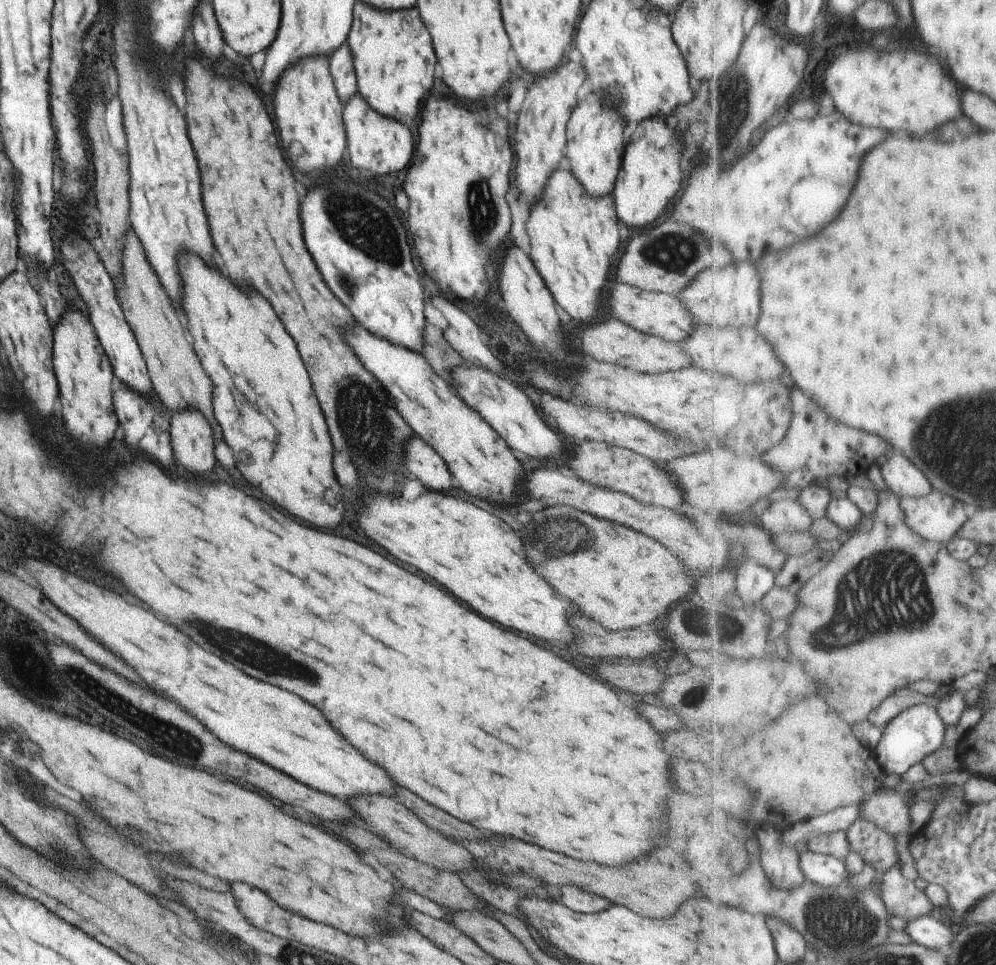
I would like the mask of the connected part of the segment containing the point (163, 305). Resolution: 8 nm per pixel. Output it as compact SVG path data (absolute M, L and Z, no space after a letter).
M127 228L123 240L125 242L121 258L121 284L113 280L111 282L123 320L129 325L141 351L152 390L170 414L181 408L195 408L197 412L201 412L201 416L205 416L211 430L219 434L220 428L211 408L211 382L203 374L191 348L191 342L187 340L185 328L181 324L181 320L185 322L185 318L177 316L177 312L171 308L157 276L153 276L149 264L145 264L141 244L133 236L131 228Z

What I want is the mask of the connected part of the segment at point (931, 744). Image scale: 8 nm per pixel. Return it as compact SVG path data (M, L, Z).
M915 704L907 710L903 710L901 714L897 715L897 718L885 726L881 742L875 753L877 762L887 772L903 776L905 772L909 772L909 768L923 762L925 756L929 757L929 754L942 748L945 743L945 734L947 734L947 727L936 707Z

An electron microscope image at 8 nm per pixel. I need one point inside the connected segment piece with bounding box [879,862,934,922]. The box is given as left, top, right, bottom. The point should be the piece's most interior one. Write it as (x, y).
(904, 900)

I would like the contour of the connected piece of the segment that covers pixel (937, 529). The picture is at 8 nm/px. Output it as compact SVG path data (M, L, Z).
M939 489L923 498L902 497L905 522L919 536L948 544L967 522L965 504Z

